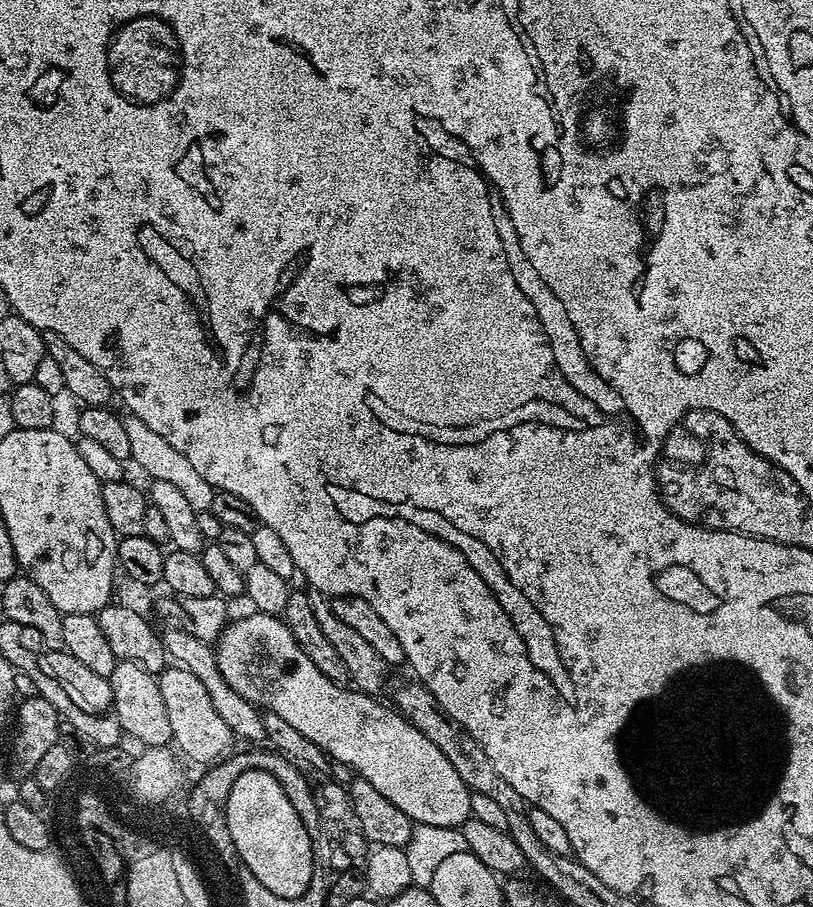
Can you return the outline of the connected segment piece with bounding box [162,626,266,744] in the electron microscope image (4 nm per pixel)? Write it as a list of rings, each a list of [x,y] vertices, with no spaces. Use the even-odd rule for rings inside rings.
[[[175,626],[165,627],[162,632],[165,652],[169,657],[190,670],[199,682],[206,689],[206,694],[210,697],[210,702],[214,705],[214,710],[218,711],[222,720],[226,722],[235,739],[248,741],[248,744],[260,744],[266,740],[263,713],[250,701],[242,698],[240,694],[222,677],[222,672],[218,668],[215,649],[192,634],[186,634],[186,630]]]

